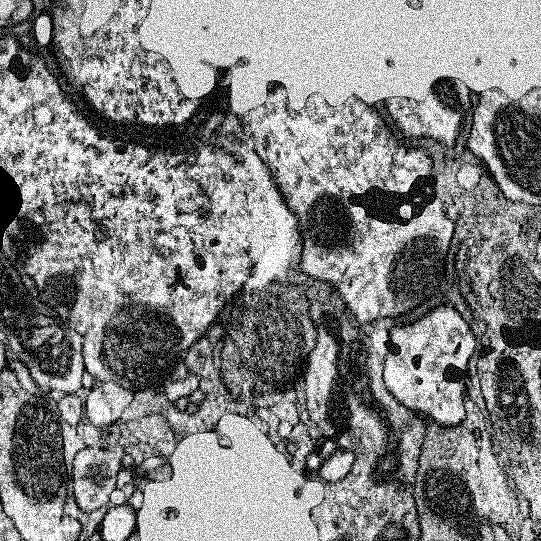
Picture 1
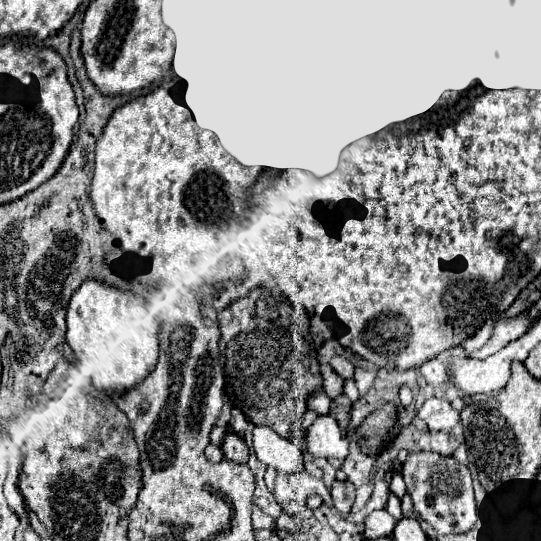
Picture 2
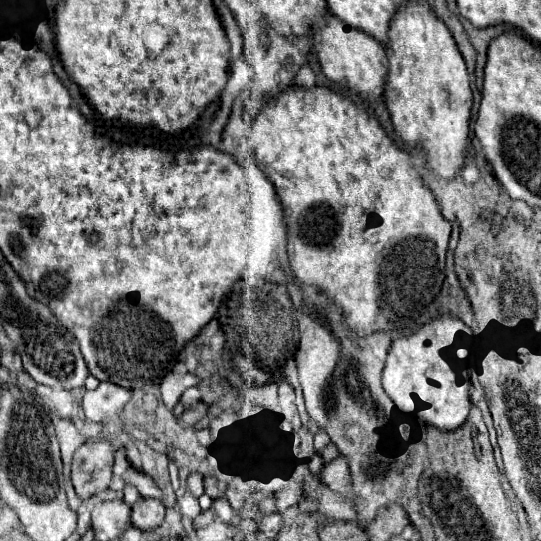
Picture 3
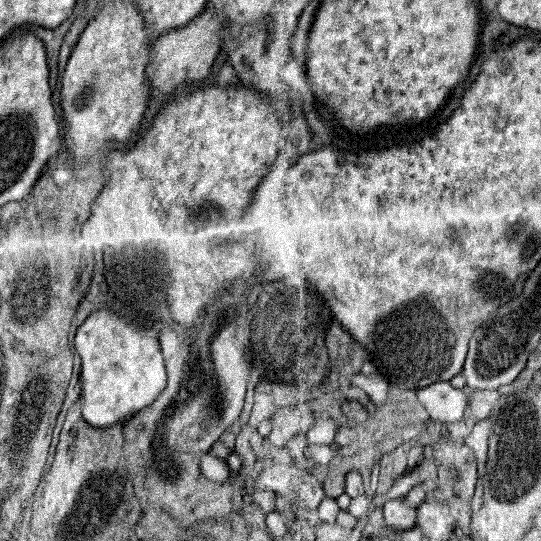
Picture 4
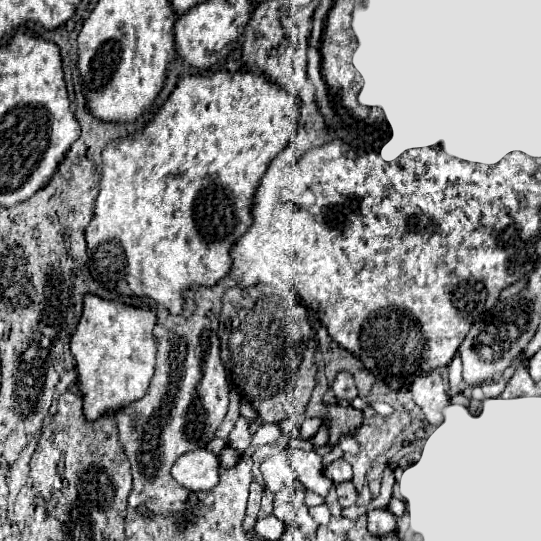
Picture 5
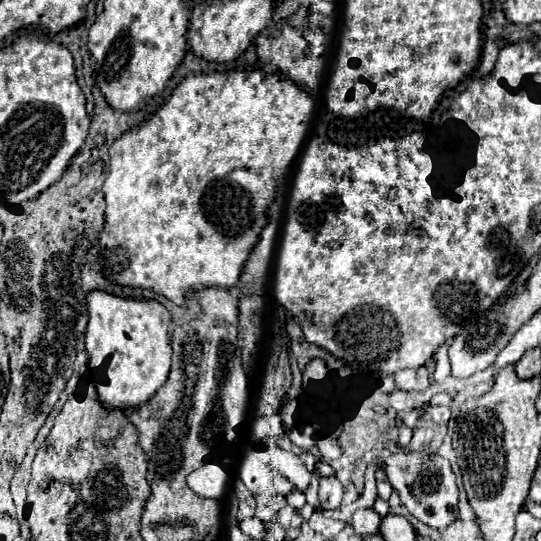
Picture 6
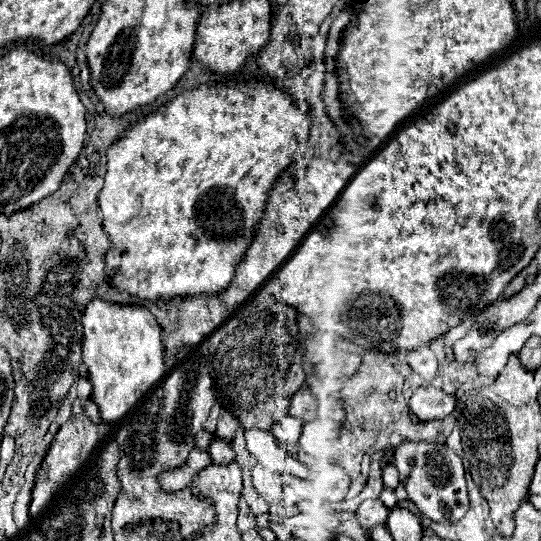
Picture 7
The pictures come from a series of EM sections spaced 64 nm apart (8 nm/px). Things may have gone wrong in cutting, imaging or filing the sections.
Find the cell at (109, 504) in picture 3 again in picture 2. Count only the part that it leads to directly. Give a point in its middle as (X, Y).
(408, 535)

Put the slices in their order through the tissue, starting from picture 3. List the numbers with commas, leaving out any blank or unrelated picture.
3, 4, 1, 5, 6, 7, 2

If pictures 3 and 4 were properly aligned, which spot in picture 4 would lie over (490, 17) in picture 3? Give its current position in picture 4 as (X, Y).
(42, 18)

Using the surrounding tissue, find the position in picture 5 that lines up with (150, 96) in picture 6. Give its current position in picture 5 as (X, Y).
(142, 95)

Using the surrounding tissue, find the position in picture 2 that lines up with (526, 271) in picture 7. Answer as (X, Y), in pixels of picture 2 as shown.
(535, 279)

